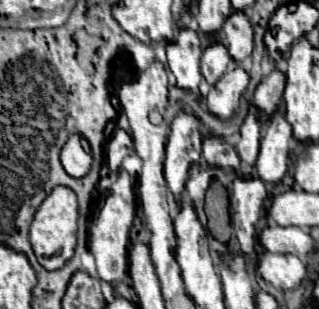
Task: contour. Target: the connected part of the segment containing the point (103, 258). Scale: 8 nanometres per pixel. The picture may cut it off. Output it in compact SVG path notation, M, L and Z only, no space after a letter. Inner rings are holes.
M121 172L117 182L109 190L109 196L107 196L107 200L99 212L99 218L89 228L89 240L91 240L89 250L95 256L99 278L103 282L111 284L113 290L127 276L127 260L129 260L127 248L129 248L129 232L131 232L133 220L135 220L135 190L133 190L133 182L131 182L129 174Z

